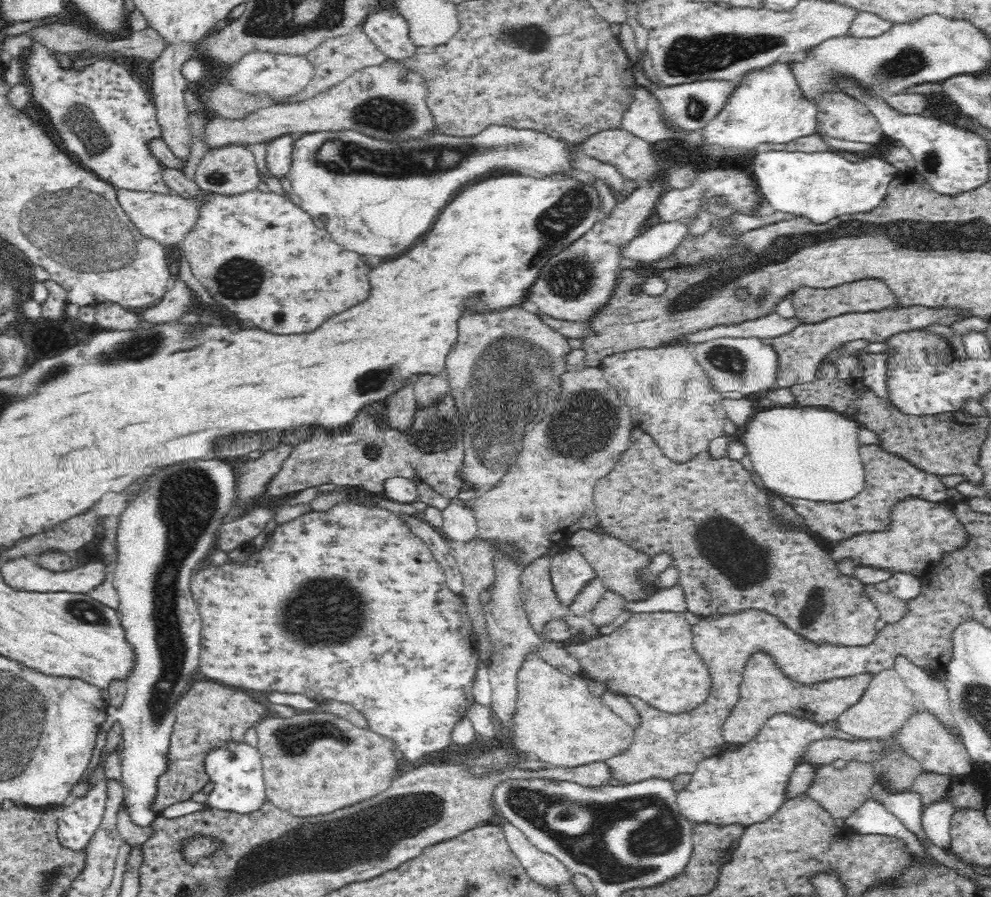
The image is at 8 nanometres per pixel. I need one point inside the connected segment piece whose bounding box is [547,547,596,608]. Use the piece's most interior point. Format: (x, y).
(568, 572)

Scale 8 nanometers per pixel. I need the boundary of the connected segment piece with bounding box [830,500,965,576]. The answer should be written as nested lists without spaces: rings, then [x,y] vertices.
[[[912,500],[894,508],[892,528],[888,532],[858,534],[830,549],[830,553],[836,560],[852,557],[862,565],[896,567],[898,571],[910,571],[920,576],[928,563],[935,561],[944,549],[948,551],[961,545],[964,537],[965,534],[963,530],[959,530],[959,524],[955,522],[952,507],[948,502],[930,504]]]

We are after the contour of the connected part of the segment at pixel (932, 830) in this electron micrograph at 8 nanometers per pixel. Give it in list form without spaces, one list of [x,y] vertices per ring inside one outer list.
[[[945,802],[930,806],[921,816],[923,829],[934,848],[949,850],[953,839],[951,824],[953,810]]]

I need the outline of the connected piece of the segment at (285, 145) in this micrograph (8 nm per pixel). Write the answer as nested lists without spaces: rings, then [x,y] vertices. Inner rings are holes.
[[[282,133],[267,143],[268,168],[273,177],[287,176],[293,161],[294,146],[303,133]]]

